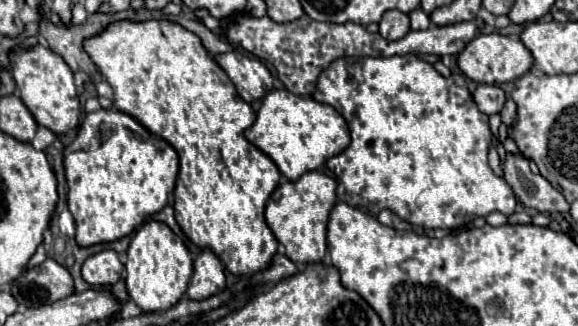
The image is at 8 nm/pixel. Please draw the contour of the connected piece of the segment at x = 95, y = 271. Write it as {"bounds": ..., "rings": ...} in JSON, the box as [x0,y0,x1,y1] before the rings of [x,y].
{"bounds":[83,250,125,286],"rings":[[[101,250],[83,262],[83,278],[91,286],[115,284],[123,276],[123,270],[125,266],[115,250]]]}

